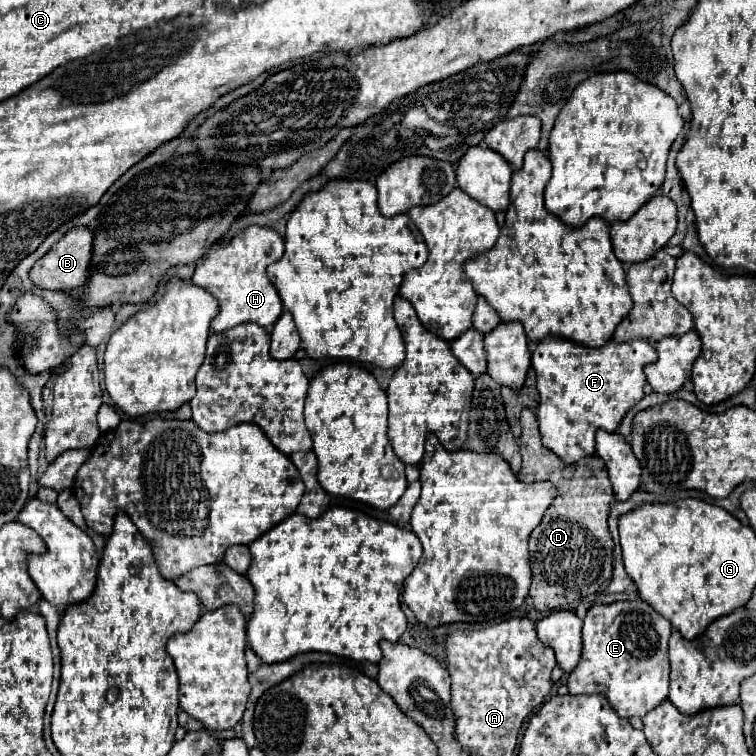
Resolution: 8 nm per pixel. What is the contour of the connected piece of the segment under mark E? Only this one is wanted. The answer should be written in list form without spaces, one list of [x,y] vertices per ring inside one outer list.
[[[642,599],[634,601],[616,601],[610,605],[592,605],[584,617],[582,639],[584,649],[580,663],[568,677],[570,695],[602,695],[608,699],[610,707],[620,717],[642,717],[646,711],[652,711],[658,701],[668,697],[668,639],[672,633],[672,625],[666,617],[662,617],[654,607],[650,607]]]

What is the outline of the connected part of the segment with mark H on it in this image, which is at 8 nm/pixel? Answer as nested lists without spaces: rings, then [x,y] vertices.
[[[250,225],[230,239],[230,243],[212,249],[198,265],[200,273],[206,273],[208,291],[218,299],[218,315],[214,317],[212,331],[222,333],[234,325],[252,321],[262,327],[270,327],[282,315],[282,299],[276,287],[266,277],[266,267],[282,257],[284,239],[270,227]]]

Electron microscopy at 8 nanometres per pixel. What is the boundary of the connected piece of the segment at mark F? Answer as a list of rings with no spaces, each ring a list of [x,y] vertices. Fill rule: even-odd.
[[[556,335],[538,341],[532,351],[532,367],[540,393],[536,417],[544,447],[554,451],[564,463],[576,463],[592,455],[596,429],[614,431],[624,413],[644,397],[646,377],[642,367],[654,361],[656,351],[648,339],[634,339],[628,343],[610,339],[594,349]]]

